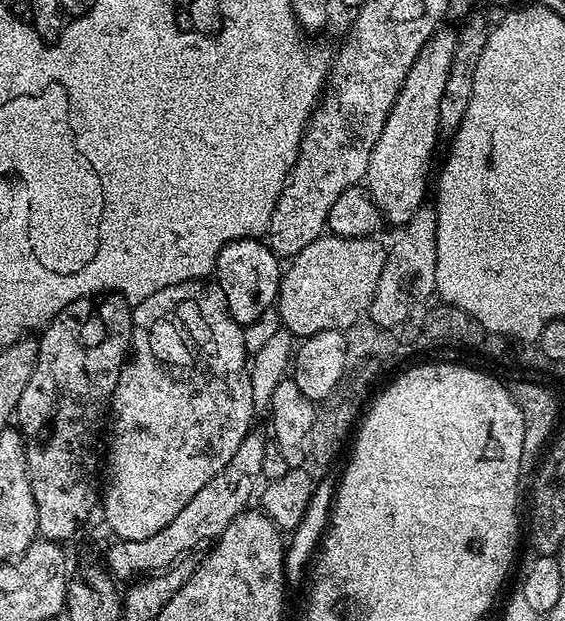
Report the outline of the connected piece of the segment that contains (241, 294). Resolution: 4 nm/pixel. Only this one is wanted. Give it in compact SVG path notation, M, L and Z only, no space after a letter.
M258 238L235 239L219 250L219 256L215 262L214 278L225 293L229 313L240 325L257 321L261 313L276 306L279 297L280 256L276 255L266 242L259 242L263 241Z

